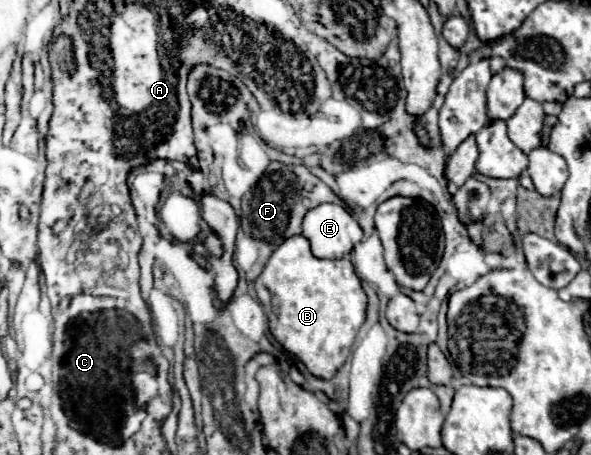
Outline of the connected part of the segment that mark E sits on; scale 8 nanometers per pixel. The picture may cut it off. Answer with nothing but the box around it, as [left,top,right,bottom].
[303,205,363,259]

